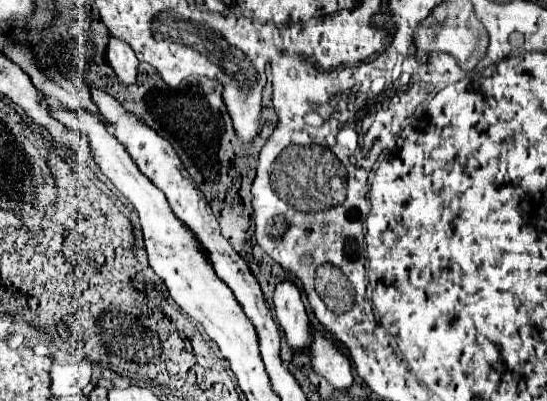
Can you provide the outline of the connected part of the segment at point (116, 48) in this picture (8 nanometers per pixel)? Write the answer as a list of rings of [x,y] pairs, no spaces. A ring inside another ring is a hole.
[[[109,39],[109,47],[107,47],[107,59],[119,79],[121,85],[133,85],[137,79],[137,57],[133,51],[129,51],[129,47],[125,47],[125,43],[117,41],[117,39]]]

